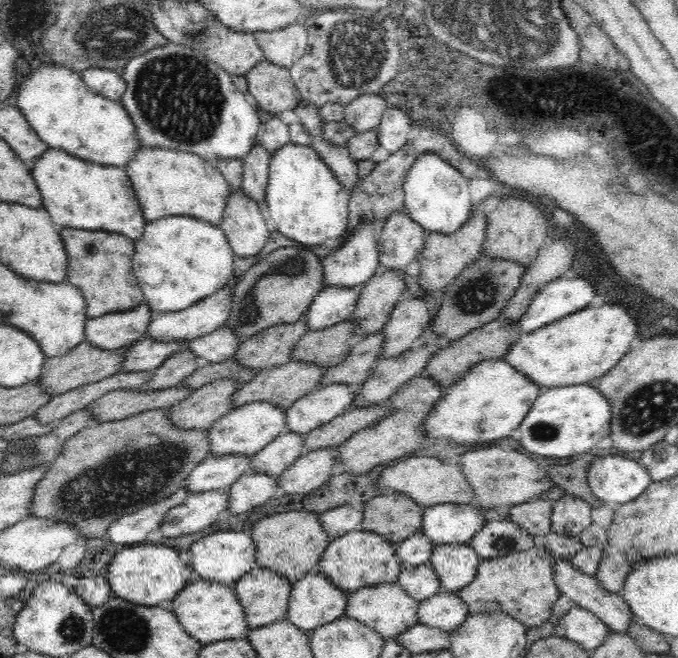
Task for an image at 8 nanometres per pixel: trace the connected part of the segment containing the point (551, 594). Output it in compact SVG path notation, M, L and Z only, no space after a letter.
M538 546L503 557L482 559L473 581L454 593L468 607L470 615L498 610L524 623L526 628L541 626L561 595L554 582L554 560L550 551Z

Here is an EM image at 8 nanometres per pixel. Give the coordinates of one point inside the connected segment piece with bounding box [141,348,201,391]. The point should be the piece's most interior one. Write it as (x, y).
(182, 363)

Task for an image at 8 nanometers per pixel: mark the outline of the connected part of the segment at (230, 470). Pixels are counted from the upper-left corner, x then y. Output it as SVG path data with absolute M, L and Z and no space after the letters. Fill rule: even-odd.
M226 454L226 456L208 456L190 476L186 478L187 492L200 494L208 490L229 490L242 476L250 472L253 458L244 454Z

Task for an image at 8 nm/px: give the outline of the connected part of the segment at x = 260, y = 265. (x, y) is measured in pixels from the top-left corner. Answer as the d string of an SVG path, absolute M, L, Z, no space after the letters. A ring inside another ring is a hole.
M306 246L280 247L273 250L256 264L253 264L245 273L241 281L236 282L232 294L232 308L226 320L226 327L232 327L234 333L242 340L262 332L268 327L280 323L293 323L304 318L308 308L319 290L324 287L324 267L320 257Z

